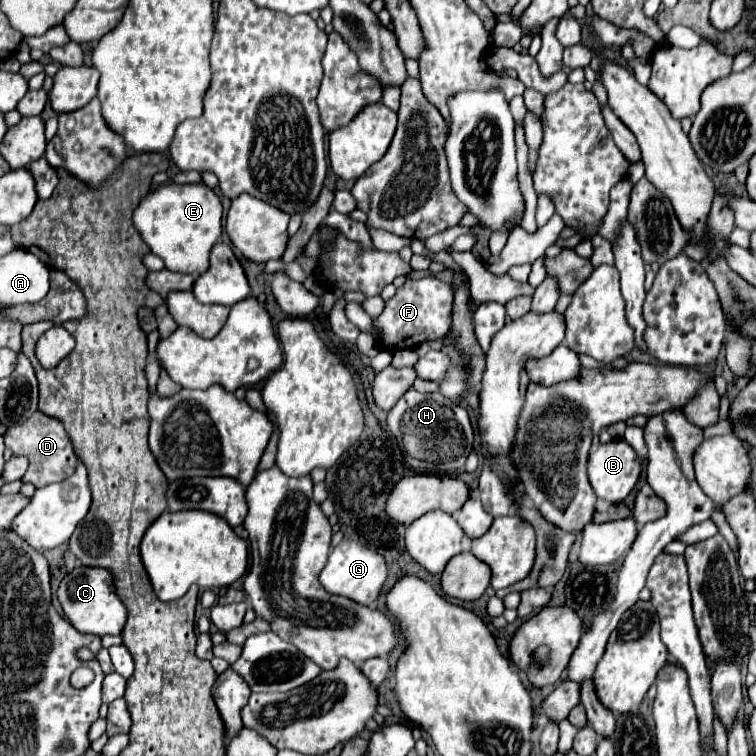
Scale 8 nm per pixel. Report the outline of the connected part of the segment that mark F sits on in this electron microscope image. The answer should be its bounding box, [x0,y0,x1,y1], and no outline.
[375,276,453,350]

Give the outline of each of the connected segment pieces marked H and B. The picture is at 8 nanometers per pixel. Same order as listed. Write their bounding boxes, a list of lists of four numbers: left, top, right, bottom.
[[387,388,475,474],[589,440,641,502]]

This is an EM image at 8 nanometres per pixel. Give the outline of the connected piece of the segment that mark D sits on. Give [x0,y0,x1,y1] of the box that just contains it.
[5,412,77,488]

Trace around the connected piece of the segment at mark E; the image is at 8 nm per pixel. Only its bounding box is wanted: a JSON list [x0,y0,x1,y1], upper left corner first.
[133,182,221,276]

